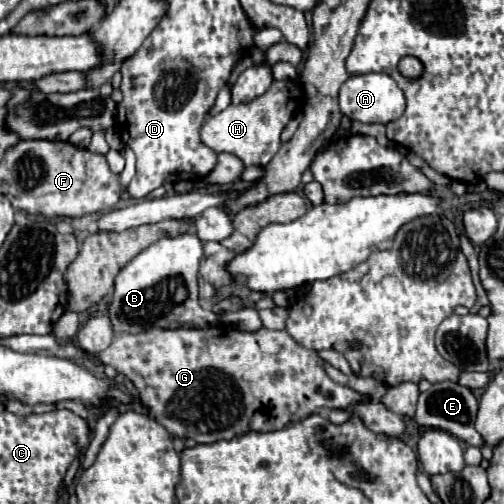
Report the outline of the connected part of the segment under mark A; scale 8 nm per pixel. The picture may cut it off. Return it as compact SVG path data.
M354 74L340 88L340 110L344 116L358 122L382 122L388 124L404 114L406 102L402 90L388 74Z

